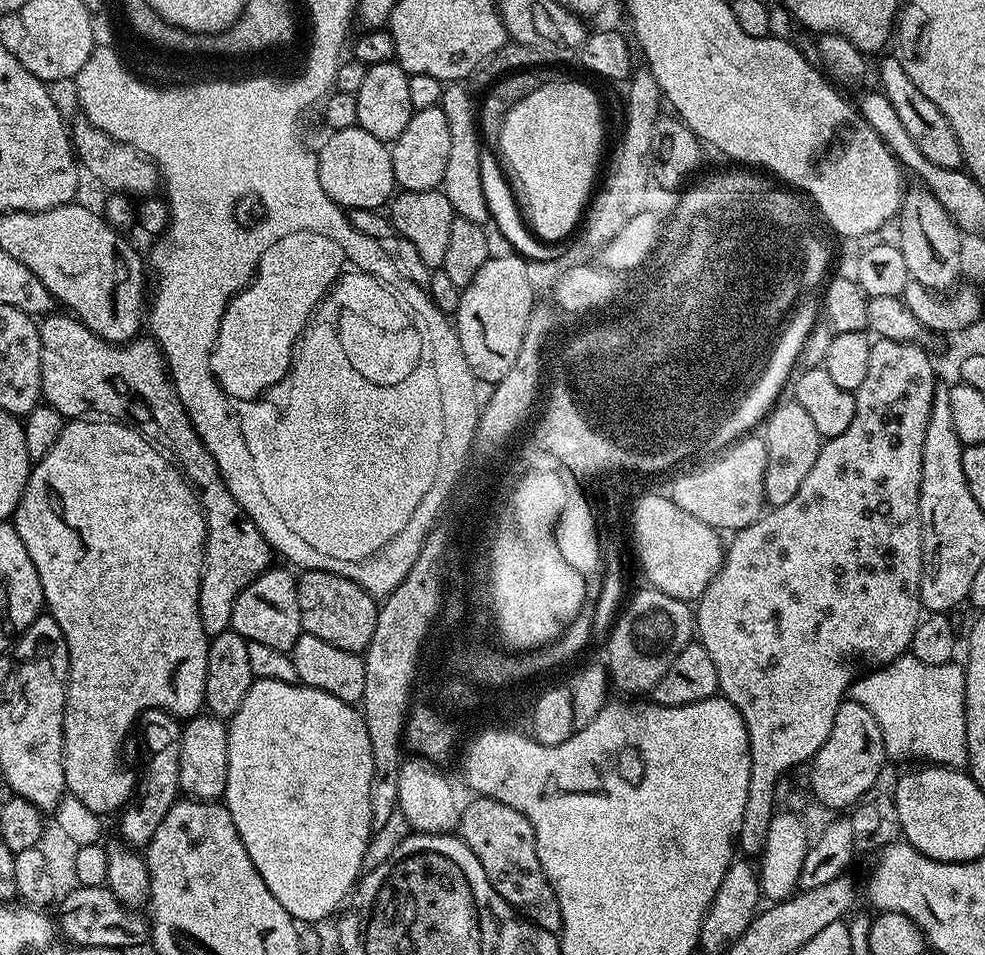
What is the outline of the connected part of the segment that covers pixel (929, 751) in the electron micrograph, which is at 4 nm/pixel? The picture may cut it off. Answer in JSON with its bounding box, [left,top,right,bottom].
[847,654,968,769]

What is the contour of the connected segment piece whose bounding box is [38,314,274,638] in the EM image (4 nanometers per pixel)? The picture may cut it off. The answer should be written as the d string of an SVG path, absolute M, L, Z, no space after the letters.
M49 314L38 324L43 403L58 410L65 418L99 414L129 425L149 438L155 437L157 432L164 439L163 447L200 497L200 506L204 510L208 533L198 598L202 630L210 638L229 631L232 607L238 594L242 594L242 590L273 563L273 548L268 545L262 530L258 530L242 506L238 506L218 470L218 462L214 462L214 454L210 454L202 438L198 438L156 341L137 338L127 344L111 344L109 340L95 336L75 315L56 315Z

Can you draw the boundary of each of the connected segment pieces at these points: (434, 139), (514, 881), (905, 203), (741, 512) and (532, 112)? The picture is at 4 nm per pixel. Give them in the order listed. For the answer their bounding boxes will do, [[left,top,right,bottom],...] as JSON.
[[390,106,450,192],[458,796,562,933],[898,186,962,294],[670,435,766,530],[498,78,604,242]]

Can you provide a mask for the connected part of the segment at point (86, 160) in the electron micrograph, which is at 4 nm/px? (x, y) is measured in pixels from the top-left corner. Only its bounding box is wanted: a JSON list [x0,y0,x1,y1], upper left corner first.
[70,118,162,196]

